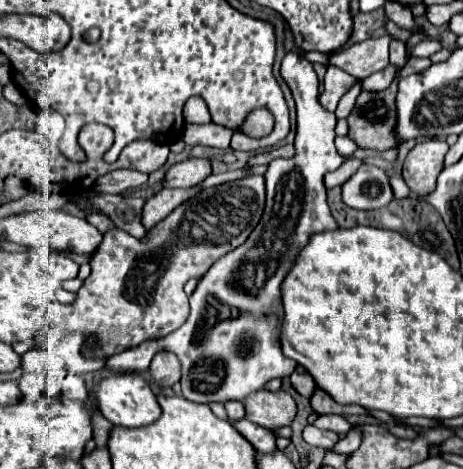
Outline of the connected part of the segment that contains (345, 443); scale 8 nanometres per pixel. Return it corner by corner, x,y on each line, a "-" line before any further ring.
354,429
344,439
340,439
340,443
334,447
334,451
338,451
338,453
352,453
352,451
356,451
356,447
360,447
360,443
362,443
362,433

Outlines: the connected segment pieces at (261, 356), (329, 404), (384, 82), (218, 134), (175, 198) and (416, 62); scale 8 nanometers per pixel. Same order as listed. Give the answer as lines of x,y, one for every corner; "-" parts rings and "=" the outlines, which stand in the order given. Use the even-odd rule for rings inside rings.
290,51
280,67
280,73
288,87
292,89
296,109
298,109
298,129
296,129
296,155
292,159
272,159
264,177
266,177
266,209
248,237
244,245
230,251
228,255
220,257
208,273
200,279
196,291
190,297
190,317
182,327
178,327
174,333
162,337
162,339
148,339
136,347
130,347
128,351
116,353
108,357
106,369
116,373
144,373
149,368
154,355
159,351
172,351
180,363
182,363
182,395
196,403
212,403
212,401
230,401
238,399
242,401
248,393
258,391
264,387
266,381
274,377
286,377
292,375
292,371
298,367
294,359
288,359
280,351
280,325
284,323
284,307
280,301
280,287
286,279
288,271
294,267
294,259
298,259
300,251
310,243
312,233
322,231
334,231
338,229
338,223
334,221
330,207
326,203
326,187
324,187
324,175
338,169
346,159
336,153
334,147
334,125
336,115
330,111
324,111
318,101
318,75
308,59
304,59
298,51
=
316,389
314,395
310,397
310,403
312,403
312,409
318,413
318,415
370,415
364,407
360,405
340,405
336,403
326,391
322,389
=
388,67
388,69
384,69
384,71
380,71
380,73
374,73
372,77
366,77
364,81
362,81
362,87
366,89
366,91
382,91
382,89
386,89
390,83
392,83
392,79
396,77
396,67
=
204,123
204,125
186,125
184,135
182,135
186,145
208,145
208,147
218,147
218,149
228,149
232,131
226,127
220,127
216,123
=
196,185
192,189
162,189
158,191
154,197
150,197
144,205
144,213
142,213
142,223
144,227
154,227
158,221
162,221
176,205
188,201
192,195
200,193
202,187
=
412,57
412,59
402,67
400,77
406,77
406,75
410,75
410,73
418,73
418,71
424,71
424,69
428,69
430,65
432,65
430,59
418,59
418,57

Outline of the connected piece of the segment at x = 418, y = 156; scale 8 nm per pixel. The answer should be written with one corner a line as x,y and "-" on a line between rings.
428,139
424,143
414,145
414,149
408,153
402,167
402,177
414,195
426,195
434,191
446,151
446,141

